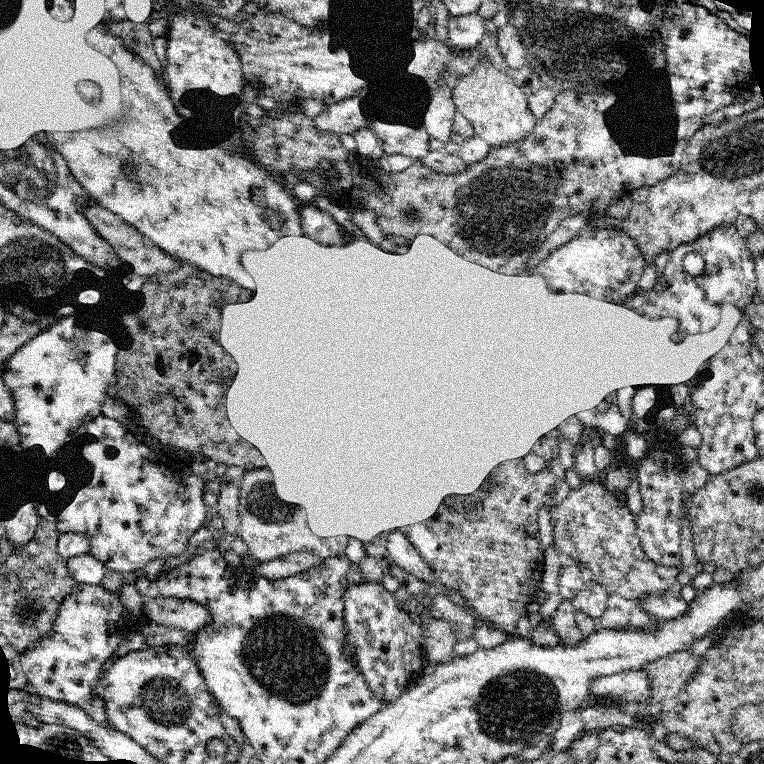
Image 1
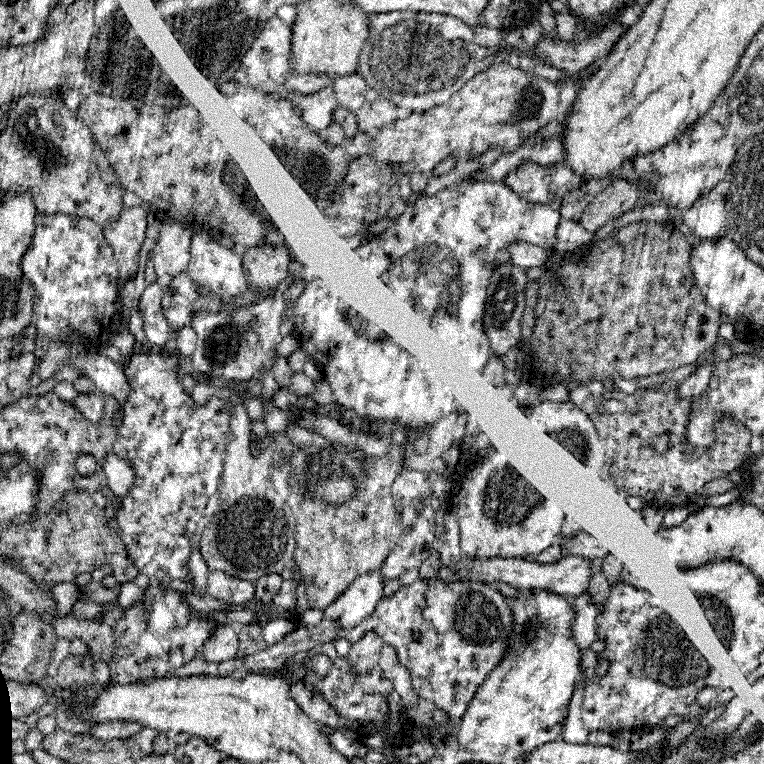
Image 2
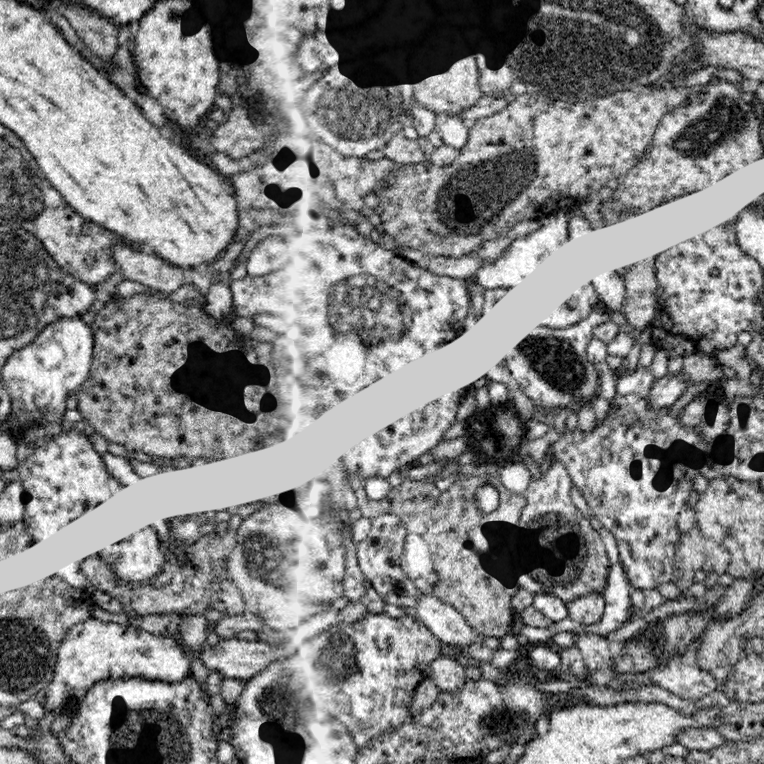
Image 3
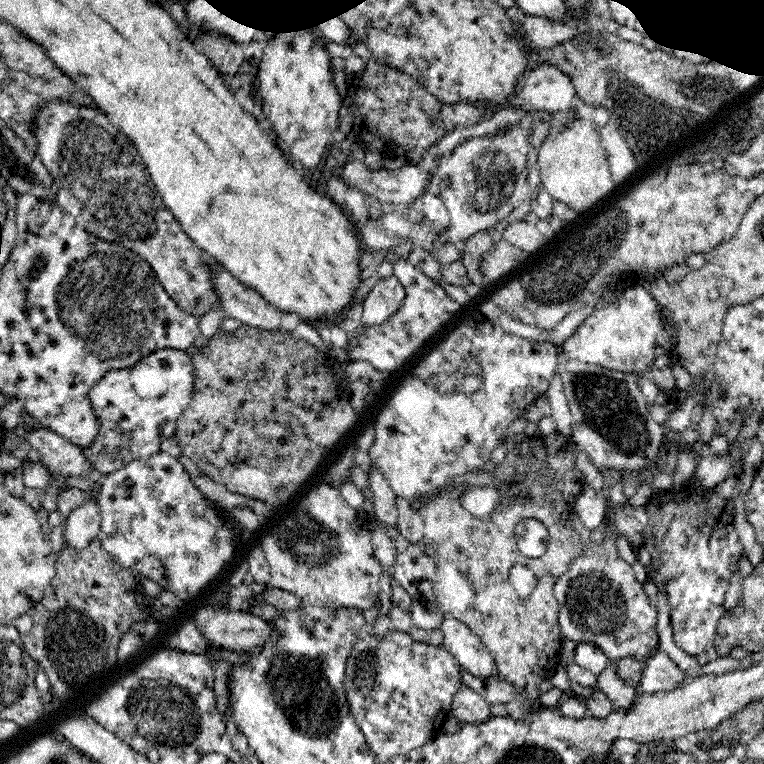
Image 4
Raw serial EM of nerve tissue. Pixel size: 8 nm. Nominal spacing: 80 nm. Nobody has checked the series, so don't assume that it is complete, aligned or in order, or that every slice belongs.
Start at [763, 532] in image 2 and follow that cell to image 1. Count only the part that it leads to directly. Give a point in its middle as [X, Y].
[64, 665]

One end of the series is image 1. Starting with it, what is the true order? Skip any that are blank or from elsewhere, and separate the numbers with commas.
1, 4, 3, 2

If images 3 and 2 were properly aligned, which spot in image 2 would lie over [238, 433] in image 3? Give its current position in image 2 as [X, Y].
[560, 369]

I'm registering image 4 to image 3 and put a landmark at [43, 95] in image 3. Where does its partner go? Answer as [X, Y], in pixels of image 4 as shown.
[163, 102]

